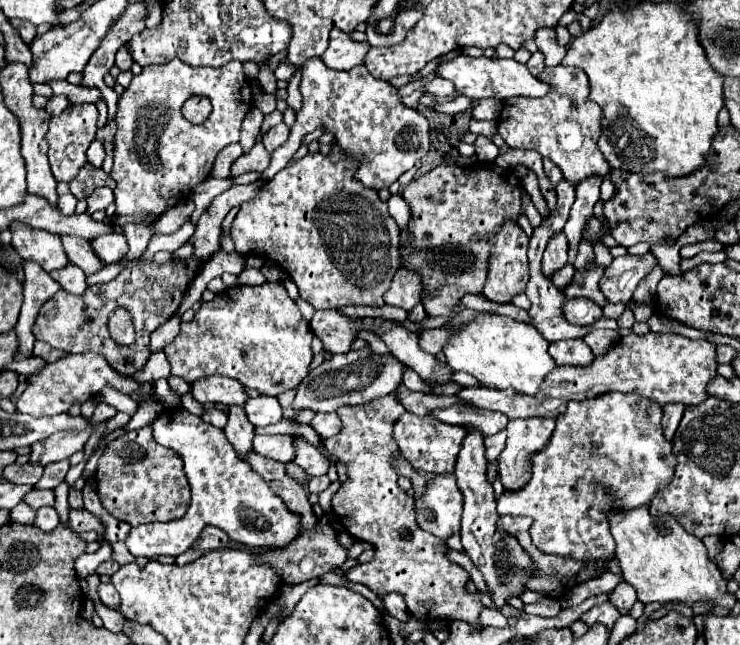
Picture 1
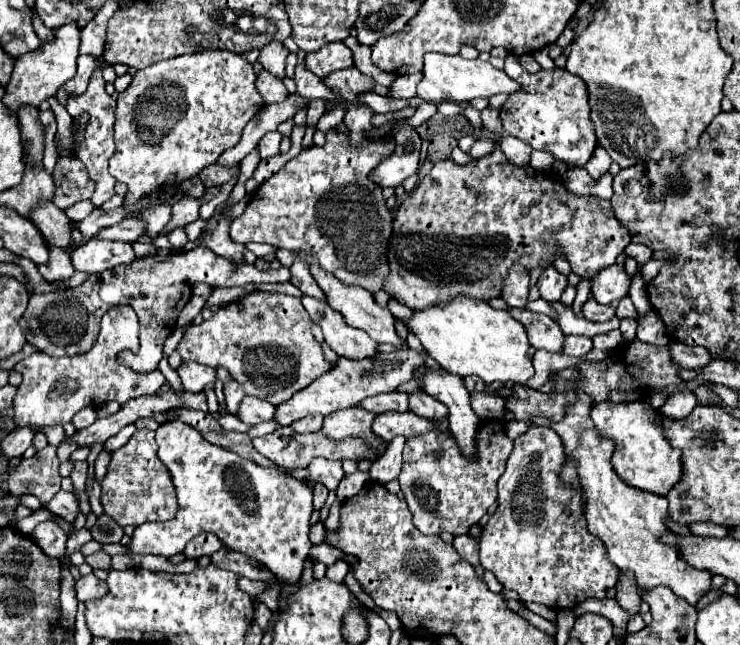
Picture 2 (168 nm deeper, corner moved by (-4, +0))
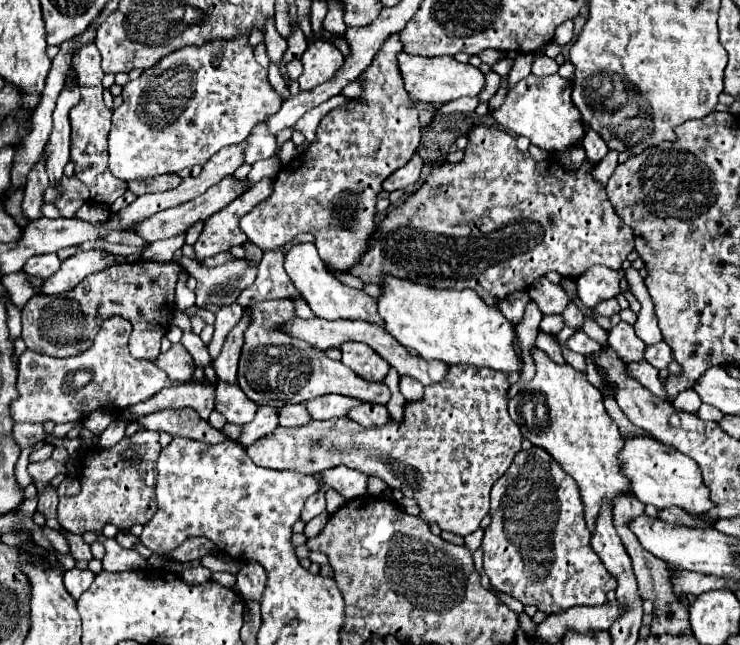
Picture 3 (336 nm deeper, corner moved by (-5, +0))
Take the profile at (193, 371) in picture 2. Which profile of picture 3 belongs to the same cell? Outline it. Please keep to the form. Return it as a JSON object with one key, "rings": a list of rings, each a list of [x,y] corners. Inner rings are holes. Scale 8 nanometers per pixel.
{"rings":[[[172,344],[168,352],[160,354],[154,360],[156,366],[160,366],[162,370],[166,370],[168,378],[176,384],[184,384],[192,380],[192,372],[194,372],[194,360],[188,354],[188,350],[182,344]]]}

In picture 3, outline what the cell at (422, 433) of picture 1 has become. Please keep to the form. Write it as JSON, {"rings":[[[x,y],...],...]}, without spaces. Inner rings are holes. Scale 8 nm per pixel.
{"rings":[[[362,404],[362,406],[354,406],[354,410],[350,410],[350,420],[358,422],[364,428],[374,428],[374,426],[384,426],[390,422],[390,414],[386,410],[386,406],[378,406],[378,404]]]}

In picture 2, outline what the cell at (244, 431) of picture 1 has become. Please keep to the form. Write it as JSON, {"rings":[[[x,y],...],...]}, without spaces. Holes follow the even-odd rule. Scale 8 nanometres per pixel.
{"rings":[[[229,382],[229,384],[225,384],[223,394],[225,394],[227,410],[229,410],[231,414],[237,414],[237,406],[241,404],[241,398],[245,398],[245,392],[241,390],[239,382]]]}

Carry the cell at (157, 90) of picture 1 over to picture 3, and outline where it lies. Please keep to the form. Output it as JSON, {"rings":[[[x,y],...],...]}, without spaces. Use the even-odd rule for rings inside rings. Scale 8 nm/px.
{"rings":[[[184,46],[182,50],[174,50],[170,54],[166,54],[166,58],[160,58],[158,64],[154,64],[152,68],[144,70],[140,74],[140,78],[130,80],[124,90],[122,90],[122,106],[118,110],[114,110],[112,114],[112,130],[108,134],[108,152],[110,152],[110,172],[124,180],[142,180],[142,178],[152,178],[152,176],[160,176],[160,174],[174,174],[180,172],[188,166],[202,166],[206,160],[210,160],[220,148],[230,146],[230,144],[240,144],[248,138],[250,130],[258,124],[264,122],[266,118],[270,118],[270,114],[276,114],[282,106],[282,98],[278,96],[278,92],[270,86],[268,82],[268,72],[266,68],[262,68],[252,54],[252,46]]]}

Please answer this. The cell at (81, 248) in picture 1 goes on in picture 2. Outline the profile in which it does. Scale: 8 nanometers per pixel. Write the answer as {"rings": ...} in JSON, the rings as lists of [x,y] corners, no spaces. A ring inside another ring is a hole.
{"rings":[[[41,204],[33,214],[33,224],[41,230],[41,234],[47,238],[47,242],[53,248],[65,250],[69,256],[73,254],[73,240],[71,240],[71,224],[63,210],[59,210],[53,204]]]}

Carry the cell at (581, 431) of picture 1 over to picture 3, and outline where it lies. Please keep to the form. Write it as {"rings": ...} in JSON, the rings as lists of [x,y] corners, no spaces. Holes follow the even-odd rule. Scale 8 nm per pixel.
{"rings":[[[642,436],[626,438],[626,444],[620,450],[618,458],[624,464],[622,474],[630,480],[632,492],[640,502],[652,504],[656,508],[678,506],[692,518],[708,522],[706,512],[714,508],[714,504],[710,502],[710,492],[702,482],[698,464],[692,458],[686,458],[672,446],[666,446],[654,438],[642,438]]]}

